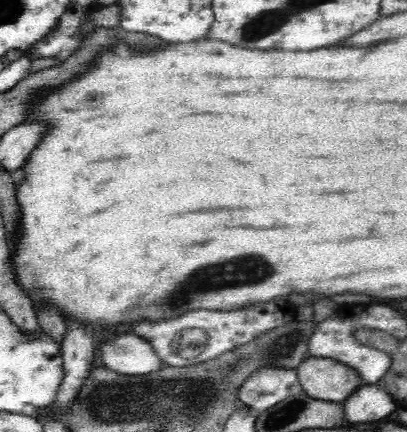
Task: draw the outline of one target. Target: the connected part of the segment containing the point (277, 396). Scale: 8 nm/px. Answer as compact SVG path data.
M267 367L253 373L240 385L238 398L256 414L299 392L301 386L295 370Z

